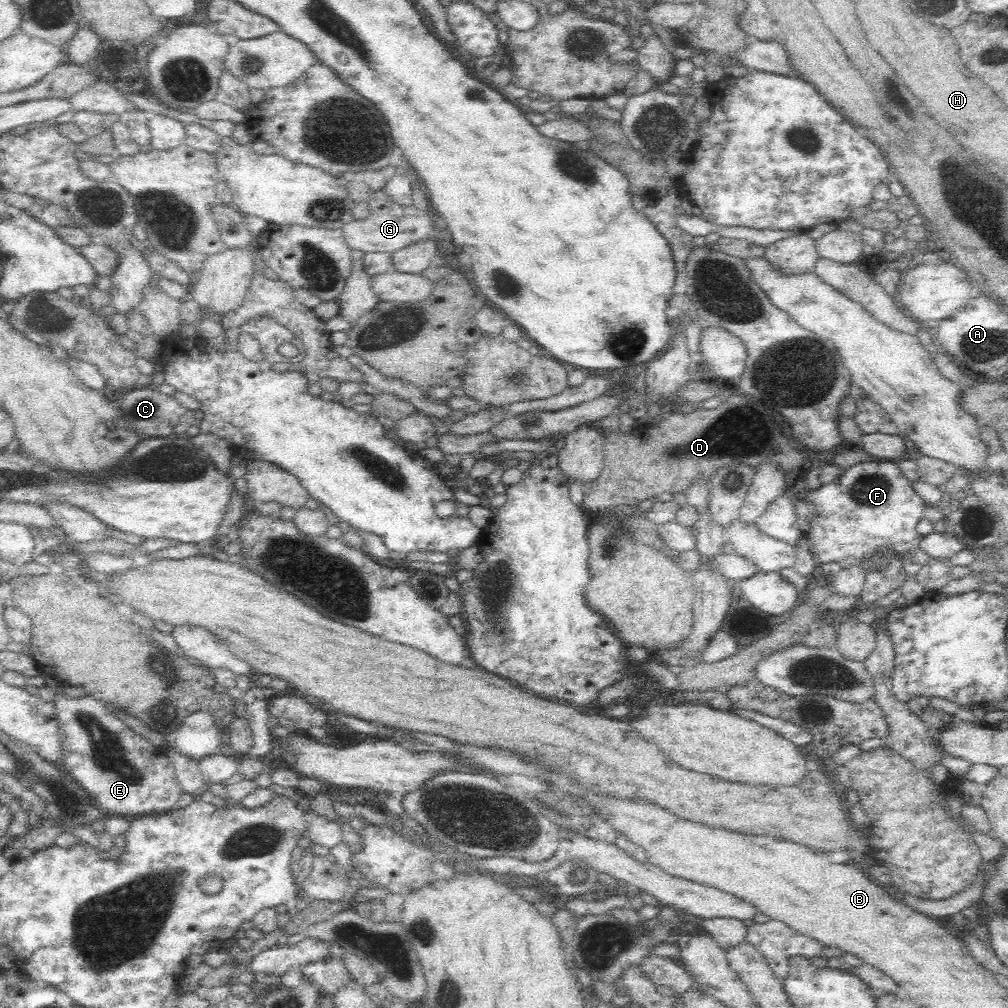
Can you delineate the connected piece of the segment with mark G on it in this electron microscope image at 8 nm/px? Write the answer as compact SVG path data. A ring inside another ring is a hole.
M382 189L372 191L367 202L371 213L366 220L351 221L340 228L351 250L355 249L364 253L386 253L392 256L396 251L404 250L412 244L420 244L424 240L439 236L438 229L433 225L434 217L431 213L419 211L413 205L402 207L392 204Z

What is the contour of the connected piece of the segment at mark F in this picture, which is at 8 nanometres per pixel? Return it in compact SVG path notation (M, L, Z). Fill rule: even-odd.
M866 461L849 466L832 482L809 492L806 498L813 503L815 516L805 535L818 566L830 562L838 564L842 570L851 566L863 570L865 582L857 597L859 608L902 588L907 580L902 557L919 547L922 536L916 531L916 524L923 518L925 504L902 475L896 461ZM890 550L895 553L885 567L866 570L860 565Z

